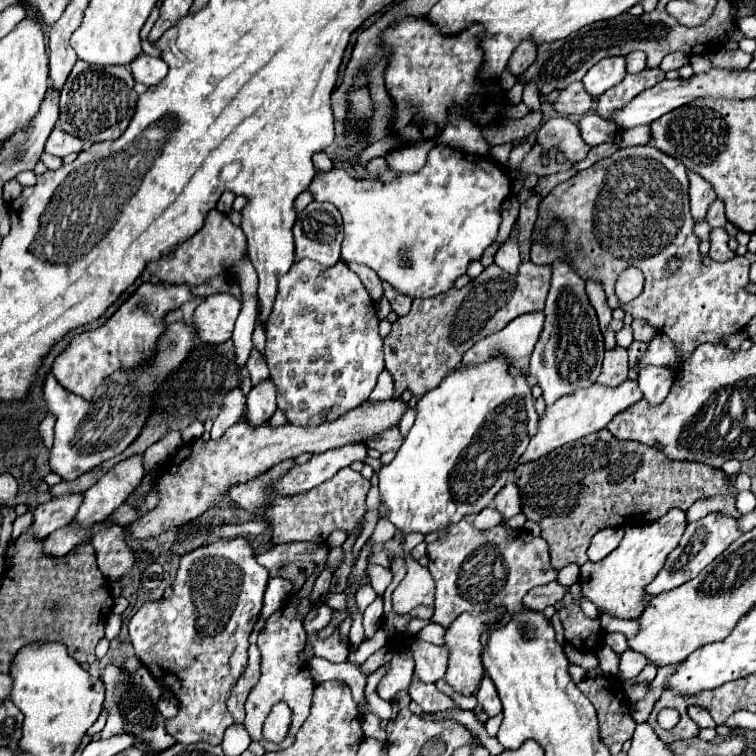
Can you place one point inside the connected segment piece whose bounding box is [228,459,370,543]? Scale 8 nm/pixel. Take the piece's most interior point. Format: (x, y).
(338, 503)

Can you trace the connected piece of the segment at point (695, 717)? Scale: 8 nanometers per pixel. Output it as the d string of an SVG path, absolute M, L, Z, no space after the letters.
M688 707L688 715L690 719L698 725L698 727L716 727L714 719L710 717L710 713L706 709L698 709L698 707Z

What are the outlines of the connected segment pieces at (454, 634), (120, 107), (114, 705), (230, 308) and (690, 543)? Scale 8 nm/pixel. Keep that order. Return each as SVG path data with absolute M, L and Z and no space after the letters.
M462 613L452 621L452 625L444 633L444 647L448 649L448 655L450 655L448 657L448 669L446 669L446 683L454 691L458 691L466 697L474 693L474 689L478 687L478 683L484 677L484 669L482 669L482 661L480 661L480 651L482 651L480 635L482 635L484 625L488 621L492 621L490 613L484 613L480 617L472 617L468 613Z
M76 61L60 91L60 127L66 133L92 143L114 141L130 125L136 111L136 101L138 95L134 91L134 79L128 67L94 67L84 61Z
M108 663L100 675L104 689L106 689L106 697L104 697L104 707L108 711L106 717L106 725L100 731L100 737L110 737L116 733L132 733L138 735L138 743L146 743L152 751L162 751L170 745L176 743L176 739L172 735L168 735L168 731L164 729L164 715L158 711L158 699L162 695L162 685L154 679L154 675L140 665L136 673L128 673L124 667Z
M230 293L204 297L192 317L192 327L204 343L224 343L232 337L234 321L240 313L240 301Z
M710 513L700 521L688 523L686 533L682 535L676 551L672 551L672 555L668 555L666 567L656 575L656 579L650 583L650 587L646 587L646 593L654 597L654 595L658 595L662 591L670 591L670 589L690 581L702 569L706 569L740 535L742 535L742 531L738 527L738 517L732 517L732 515L726 515L726 513Z

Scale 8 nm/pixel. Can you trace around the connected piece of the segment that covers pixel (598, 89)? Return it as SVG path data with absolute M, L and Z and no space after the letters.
M606 57L598 61L582 79L586 91L592 97L600 97L610 87L618 85L626 75L626 57Z

